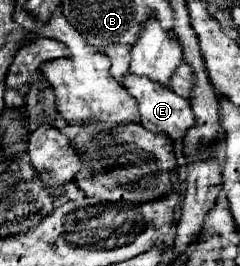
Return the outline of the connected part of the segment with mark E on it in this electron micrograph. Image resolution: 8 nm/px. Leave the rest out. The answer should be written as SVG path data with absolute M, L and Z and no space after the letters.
M128 75L128 83L124 83L128 93L136 99L138 109L140 109L140 117L142 117L142 125L152 131L152 133L164 133L168 135L172 141L184 139L186 131L194 125L194 113L190 107L190 101L182 99L180 95L176 95L172 89L160 87L158 83L152 83L144 77L138 75Z

